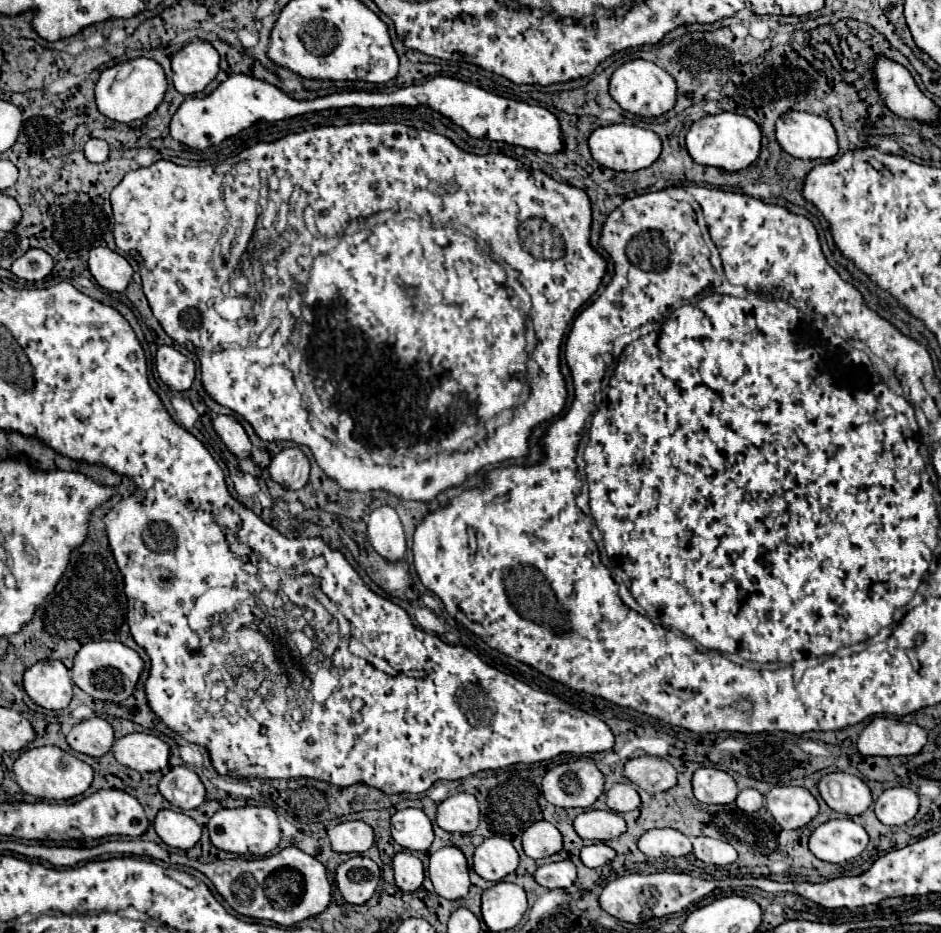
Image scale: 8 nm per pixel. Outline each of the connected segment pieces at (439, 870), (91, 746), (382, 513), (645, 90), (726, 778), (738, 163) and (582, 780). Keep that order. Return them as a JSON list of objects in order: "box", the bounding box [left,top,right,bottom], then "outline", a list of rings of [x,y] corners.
[{"box":[429,846,471,900],"outline":[[[455,846],[433,852],[429,858],[429,878],[439,896],[447,900],[463,898],[471,886],[467,858]]]},{"box":[67,718,115,756],"outline":[[[89,718],[73,726],[73,730],[67,736],[67,742],[73,750],[83,752],[87,756],[103,756],[111,750],[115,734],[107,720]]]},{"box":[367,506,407,562],"outline":[[[391,506],[375,508],[367,516],[367,538],[375,552],[389,562],[401,560],[407,552],[401,520]]]},{"box":[609,60,677,116],"outline":[[[629,60],[611,74],[609,94],[623,110],[629,110],[639,116],[661,116],[675,106],[677,86],[675,86],[675,80],[671,78],[671,74],[667,74],[655,62]]]},{"box":[693,768,739,804],"outline":[[[697,768],[693,774],[693,792],[699,802],[705,804],[731,804],[735,802],[739,788],[731,774],[717,768]]]},{"box":[685,112,761,172],"outline":[[[721,112],[717,116],[703,116],[701,120],[693,122],[693,126],[685,136],[685,146],[693,162],[703,166],[715,166],[727,172],[737,172],[747,168],[759,156],[761,130],[747,116]]]},{"box":[541,760,603,808],"outline":[[[587,760],[559,764],[545,774],[541,790],[553,806],[591,808],[603,794],[603,774]]]}]

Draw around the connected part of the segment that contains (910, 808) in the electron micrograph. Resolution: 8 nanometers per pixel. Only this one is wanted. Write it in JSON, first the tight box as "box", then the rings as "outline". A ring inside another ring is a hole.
{"box":[875,788,919,826],"outline":[[[889,788],[875,802],[877,818],[887,826],[907,824],[919,810],[919,798],[909,788]]]}

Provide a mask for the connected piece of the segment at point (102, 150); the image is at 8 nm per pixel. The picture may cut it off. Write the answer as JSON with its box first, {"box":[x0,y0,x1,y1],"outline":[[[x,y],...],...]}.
{"box":[85,138,109,162],"outline":[[[91,138],[87,144],[85,144],[85,158],[89,162],[105,162],[109,156],[109,146],[105,140],[99,140],[99,138]]]}

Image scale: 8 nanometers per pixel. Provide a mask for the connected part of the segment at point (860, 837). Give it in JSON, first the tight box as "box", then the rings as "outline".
{"box":[809,818,869,864],"outline":[[[845,818],[845,820],[829,820],[821,824],[813,832],[809,840],[809,848],[819,860],[841,864],[859,856],[867,848],[867,842],[869,842],[869,834],[865,832],[865,828]]]}

